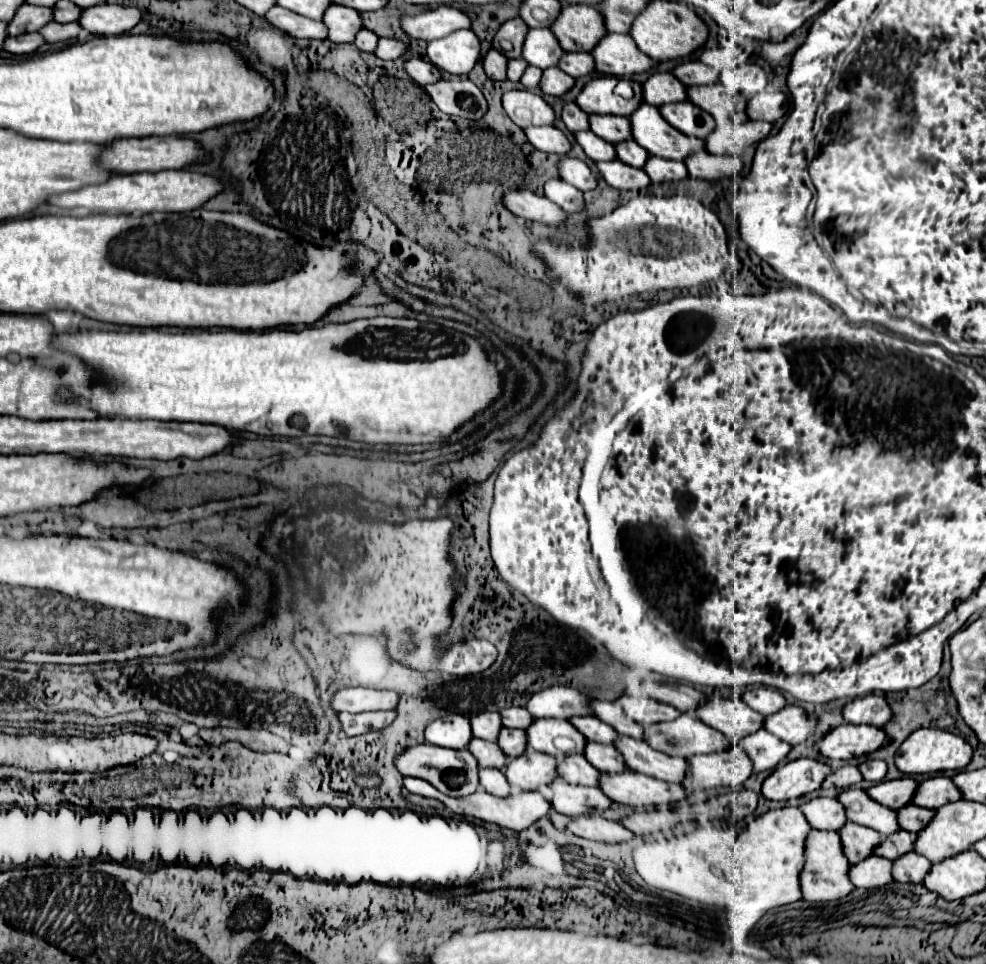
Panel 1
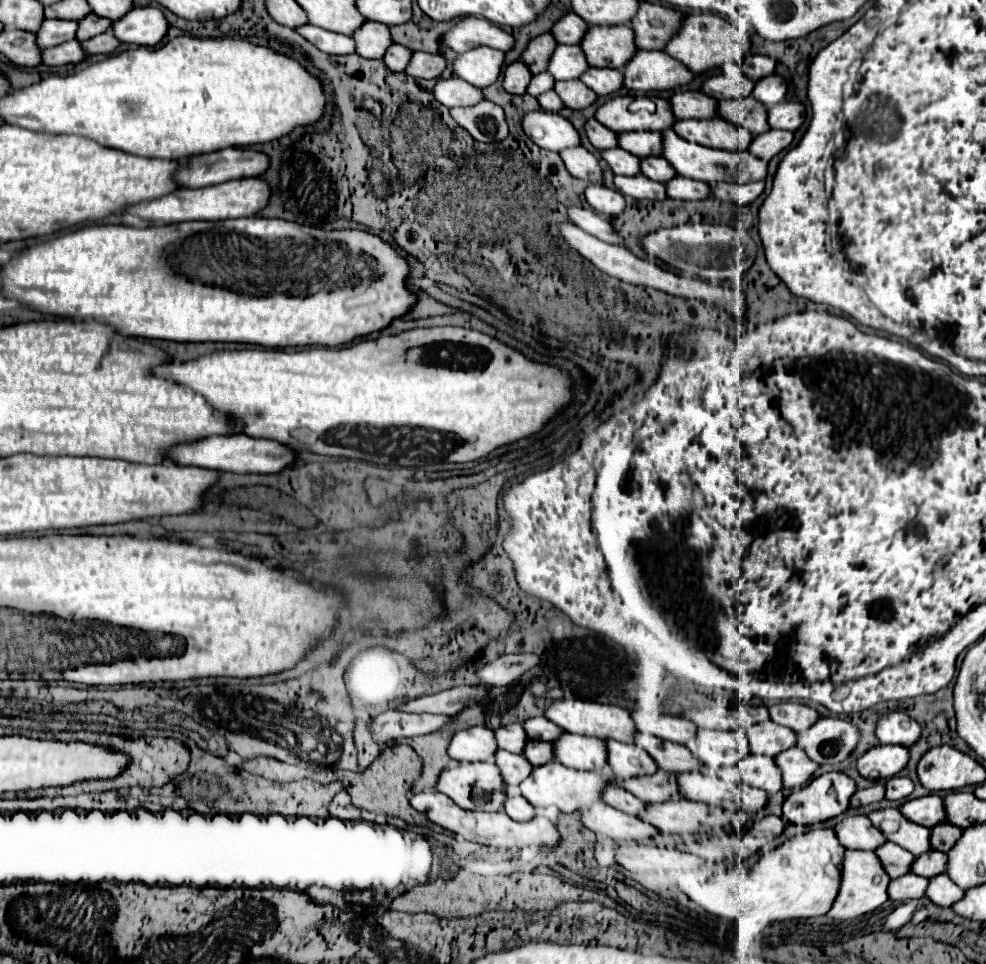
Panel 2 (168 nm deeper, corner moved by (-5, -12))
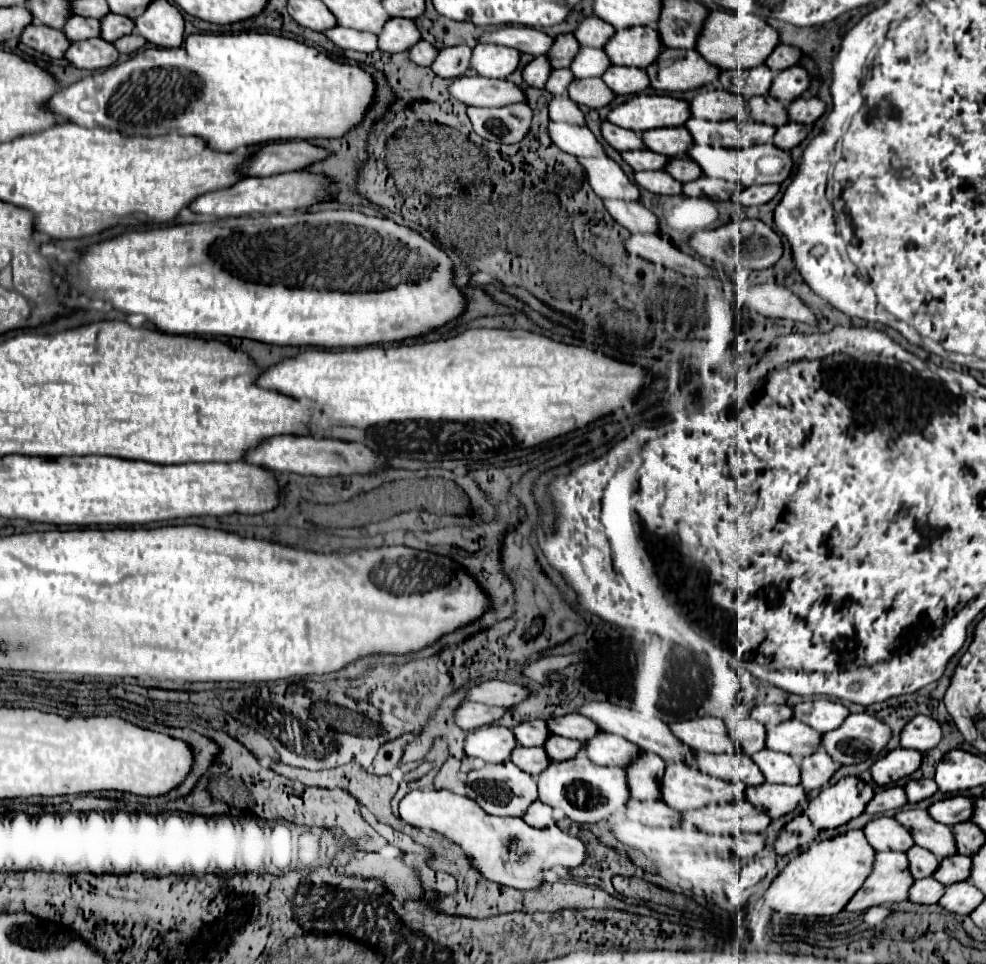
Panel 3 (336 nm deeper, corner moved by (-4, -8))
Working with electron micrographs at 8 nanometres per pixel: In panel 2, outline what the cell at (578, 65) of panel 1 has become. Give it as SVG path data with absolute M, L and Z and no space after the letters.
M589 68L581 80L599 96L615 94L621 90L621 70L615 68Z

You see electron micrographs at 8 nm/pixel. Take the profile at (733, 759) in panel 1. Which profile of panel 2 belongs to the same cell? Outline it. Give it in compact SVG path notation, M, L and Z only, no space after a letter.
M757 754L745 756L737 764L737 774L745 784L755 788L765 788L771 794L783 788L781 770L777 770L775 758L769 758L769 756L757 756Z

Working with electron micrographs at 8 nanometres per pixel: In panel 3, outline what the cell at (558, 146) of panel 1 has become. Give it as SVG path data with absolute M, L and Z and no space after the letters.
M590 156L578 158L588 184L600 198L622 198L638 200L636 184L622 172L622 168L608 156Z

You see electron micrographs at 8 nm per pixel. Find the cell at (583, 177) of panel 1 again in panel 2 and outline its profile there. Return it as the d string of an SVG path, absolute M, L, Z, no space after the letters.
M589 184L587 190L585 190L585 198L587 198L589 206L595 212L605 214L609 218L617 218L625 210L625 198L623 198L623 194L617 192L617 190L605 188L605 186Z

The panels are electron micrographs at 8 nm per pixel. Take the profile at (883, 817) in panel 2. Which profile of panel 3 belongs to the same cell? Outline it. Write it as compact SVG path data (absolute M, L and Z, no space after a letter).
M908 808L908 810L896 812L894 818L912 832L916 846L930 850L934 856L944 858L944 856L950 856L952 852L956 852L952 828L932 820L926 810Z

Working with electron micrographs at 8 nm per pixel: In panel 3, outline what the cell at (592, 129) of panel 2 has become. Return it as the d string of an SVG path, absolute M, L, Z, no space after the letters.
M602 122L600 130L602 130L604 140L606 140L612 148L616 148L618 152L644 148L644 144L640 144L640 134L636 134L636 132L632 132L632 130L618 128L618 126L610 124L610 122Z

